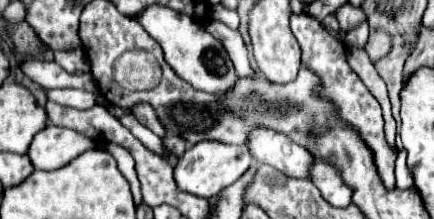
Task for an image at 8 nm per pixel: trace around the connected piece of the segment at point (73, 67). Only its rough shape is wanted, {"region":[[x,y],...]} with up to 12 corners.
{"region":[[54,51],[54,61],[72,75],[90,69],[86,53]]}

